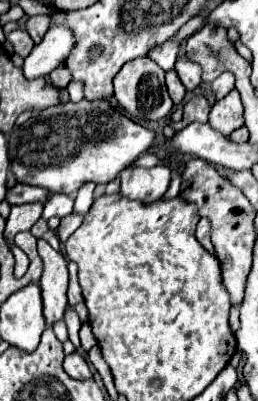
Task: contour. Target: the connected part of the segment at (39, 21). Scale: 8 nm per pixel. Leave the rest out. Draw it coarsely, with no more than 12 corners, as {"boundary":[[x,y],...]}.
{"boundary":[[32,16],[26,30],[36,44],[50,28],[50,16]]}

